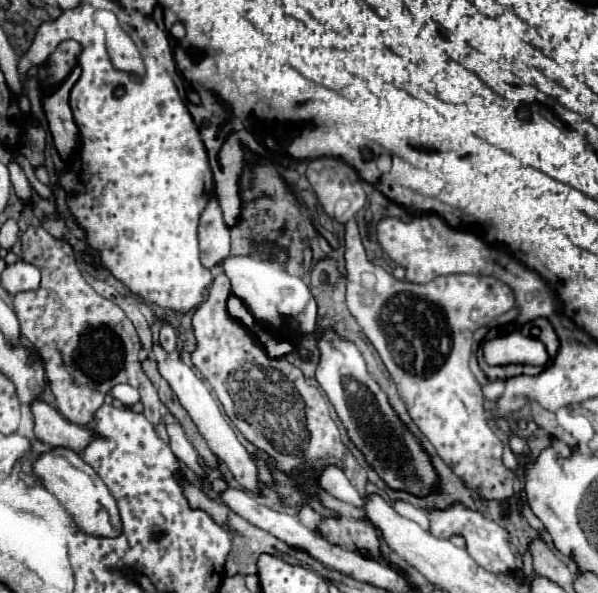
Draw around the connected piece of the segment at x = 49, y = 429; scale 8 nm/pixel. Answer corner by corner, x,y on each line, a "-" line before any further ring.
34,401
30,409
34,415
34,435
50,447
66,447
74,453
82,453
92,441
92,431
88,427
70,423
48,403

